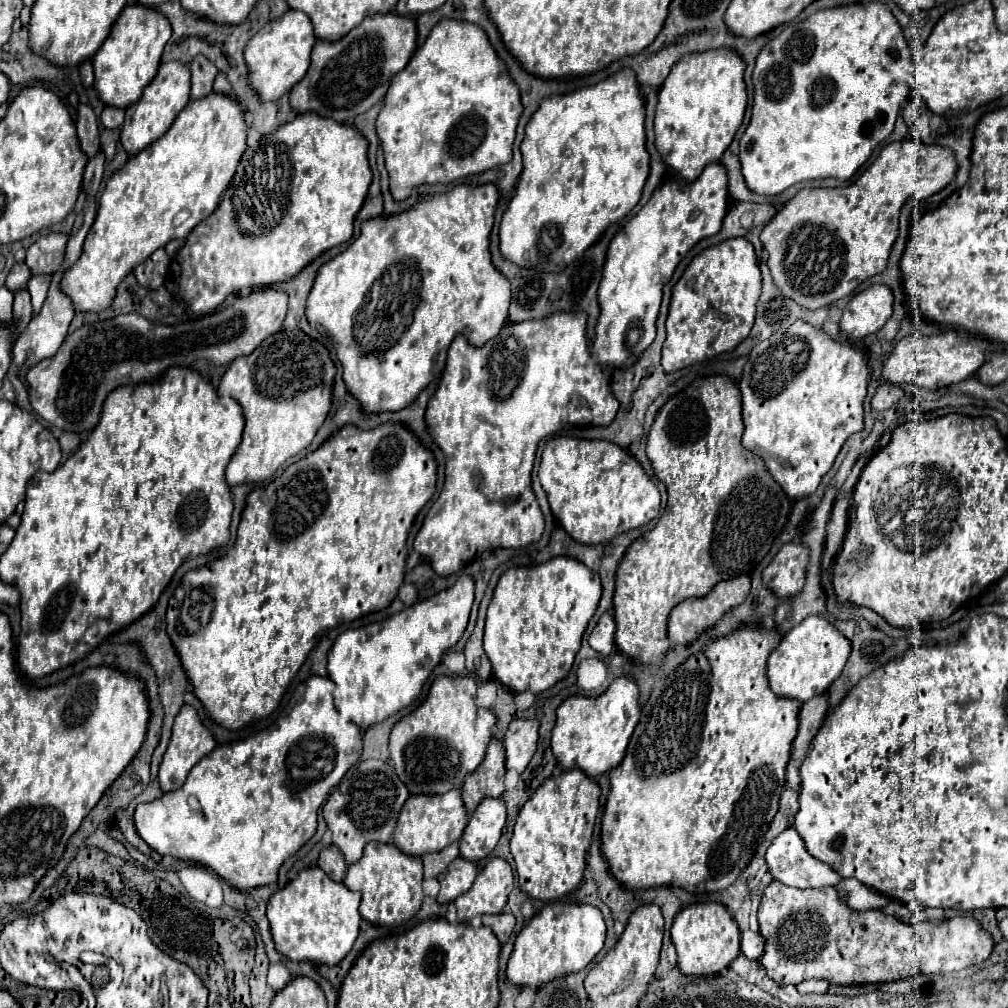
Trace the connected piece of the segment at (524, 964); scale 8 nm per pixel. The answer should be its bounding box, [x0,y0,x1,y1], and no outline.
[505,902,605,988]

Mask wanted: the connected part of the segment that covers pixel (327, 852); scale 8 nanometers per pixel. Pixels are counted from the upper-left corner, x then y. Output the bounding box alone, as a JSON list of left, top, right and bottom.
[319,846,347,882]

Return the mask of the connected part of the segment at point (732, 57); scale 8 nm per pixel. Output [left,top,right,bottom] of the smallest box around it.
[655,50,747,182]

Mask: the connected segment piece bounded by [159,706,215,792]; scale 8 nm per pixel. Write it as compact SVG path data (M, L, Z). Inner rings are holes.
M183 706L181 712L175 718L173 724L173 732L171 732L171 740L167 746L167 752L163 754L161 766L159 766L159 784L163 792L173 792L177 788L183 786L189 770L201 760L205 758L211 750L215 748L215 738L213 734L201 724L201 720L197 718L197 712L191 706Z

